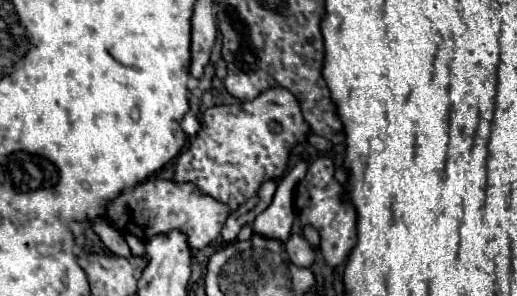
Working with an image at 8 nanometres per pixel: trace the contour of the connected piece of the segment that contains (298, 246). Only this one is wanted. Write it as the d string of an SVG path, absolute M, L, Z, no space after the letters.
M292 234L286 242L286 252L290 256L290 262L300 268L310 268L316 260L318 250L308 244L308 240L302 234Z

